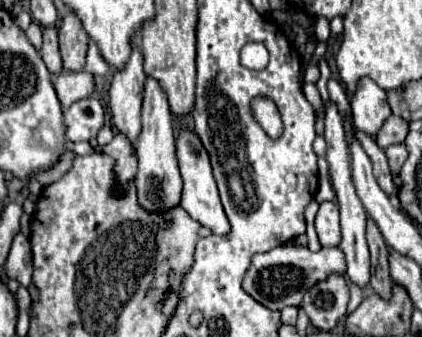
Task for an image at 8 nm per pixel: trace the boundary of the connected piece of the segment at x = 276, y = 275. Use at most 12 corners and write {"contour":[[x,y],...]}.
{"contour":[[280,246],[252,258],[244,290],[282,310],[330,274],[340,248]]}

